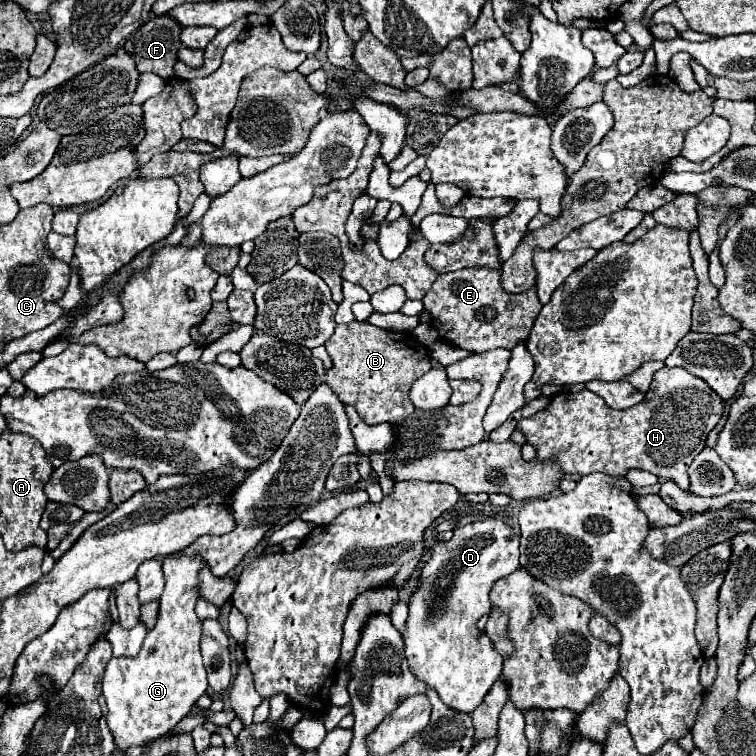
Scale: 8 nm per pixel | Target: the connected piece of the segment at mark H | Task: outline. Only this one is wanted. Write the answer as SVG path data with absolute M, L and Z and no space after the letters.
M661 368L659 372L655 372L645 400L633 408L613 410L603 402L603 398L587 388L581 392L559 392L541 412L519 420L517 430L523 432L527 444L537 450L537 462L555 462L559 464L563 474L585 476L591 472L605 472L611 476L625 476L625 470L641 468L657 474L659 478L665 476L673 480L681 490L689 490L687 469L699 448L705 446L705 438L719 422L721 414L723 400L701 378L689 374L683 368Z

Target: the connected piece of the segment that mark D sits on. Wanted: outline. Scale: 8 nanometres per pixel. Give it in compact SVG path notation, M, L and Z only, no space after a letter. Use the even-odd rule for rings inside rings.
M497 518L485 522L473 522L463 528L457 528L449 542L437 540L431 548L431 558L425 562L419 574L419 586L409 598L409 616L405 620L405 656L413 676L427 686L435 688L439 698L453 710L473 712L483 696L493 686L495 678L501 674L503 658L493 650L493 642L485 638L485 632L477 630L477 622L483 614L489 614L489 590L495 580L511 574L519 568L519 538L513 530Z

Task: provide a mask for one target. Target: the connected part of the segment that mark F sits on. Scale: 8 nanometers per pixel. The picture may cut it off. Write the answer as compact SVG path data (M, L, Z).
M169 14L155 16L127 38L125 50L137 62L139 72L153 72L169 80L181 46L181 30L183 26L175 18L169 18Z

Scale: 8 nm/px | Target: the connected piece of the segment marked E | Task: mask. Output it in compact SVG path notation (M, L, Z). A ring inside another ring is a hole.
M463 268L437 276L429 294L425 294L423 304L425 310L431 312L433 326L437 326L439 338L443 342L479 354L493 348L511 350L519 340L529 336L541 310L537 292L531 288L521 294L509 294L501 288L499 276L499 270L489 268Z

